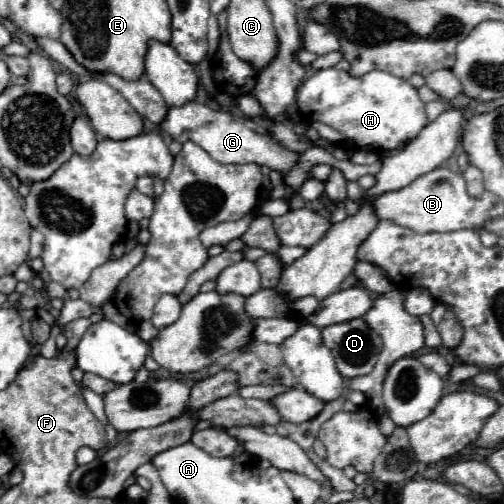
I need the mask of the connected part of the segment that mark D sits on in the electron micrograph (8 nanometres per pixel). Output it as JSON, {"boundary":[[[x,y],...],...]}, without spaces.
{"boundary":[[[350,319],[322,329],[324,345],[334,353],[342,377],[352,379],[366,375],[378,361],[382,339],[364,319]]]}

